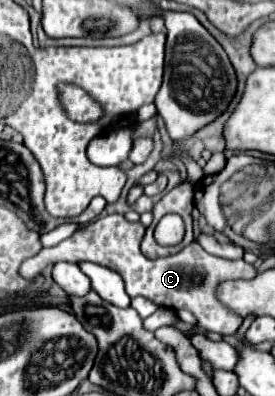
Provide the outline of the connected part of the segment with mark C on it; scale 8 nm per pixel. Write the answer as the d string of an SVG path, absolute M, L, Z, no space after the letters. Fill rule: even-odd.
M123 215L99 217L97 221L77 229L69 239L65 239L57 247L41 249L35 257L27 259L19 271L21 271L23 279L33 279L49 263L93 261L93 263L99 263L103 267L115 269L123 277L125 291L129 297L141 295L145 299L153 301L155 305L167 307L173 311L187 309L199 319L199 325L205 327L207 331L215 331L219 335L235 335L235 331L239 329L243 319L219 303L217 285L223 281L231 281L231 279L253 279L257 275L257 269L253 265L245 263L243 259L227 261L227 259L209 255L207 251L203 251L203 247L199 247L197 241L187 245L185 249L181 249L175 255L161 257L161 259L147 259L139 249L143 235L145 235L143 223L129 223ZM195 273L205 275L205 279L193 281Z

